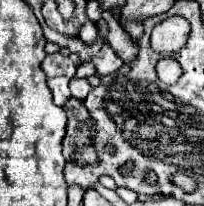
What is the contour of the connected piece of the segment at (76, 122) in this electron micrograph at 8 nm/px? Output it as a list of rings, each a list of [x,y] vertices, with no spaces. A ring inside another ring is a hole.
[[[70,98],[64,104],[64,112],[68,116],[66,136],[62,140],[64,158],[76,166],[88,166],[98,162],[96,148],[92,146],[92,128],[90,128],[94,122],[86,106],[80,100]]]

